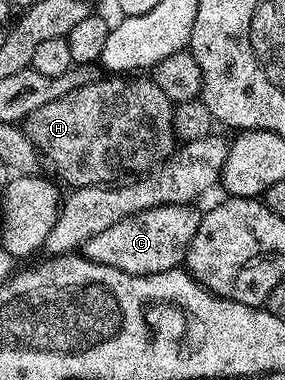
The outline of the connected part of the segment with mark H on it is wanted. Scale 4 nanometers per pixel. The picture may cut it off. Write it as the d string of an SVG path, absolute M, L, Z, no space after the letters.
M109 74L87 86L79 86L79 90L71 90L71 94L63 94L55 102L47 102L47 106L39 106L39 110L29 115L27 131L38 152L48 163L49 160L53 163L70 189L113 186L126 178L152 173L173 155L178 143L173 132L174 107L151 78L141 74Z

